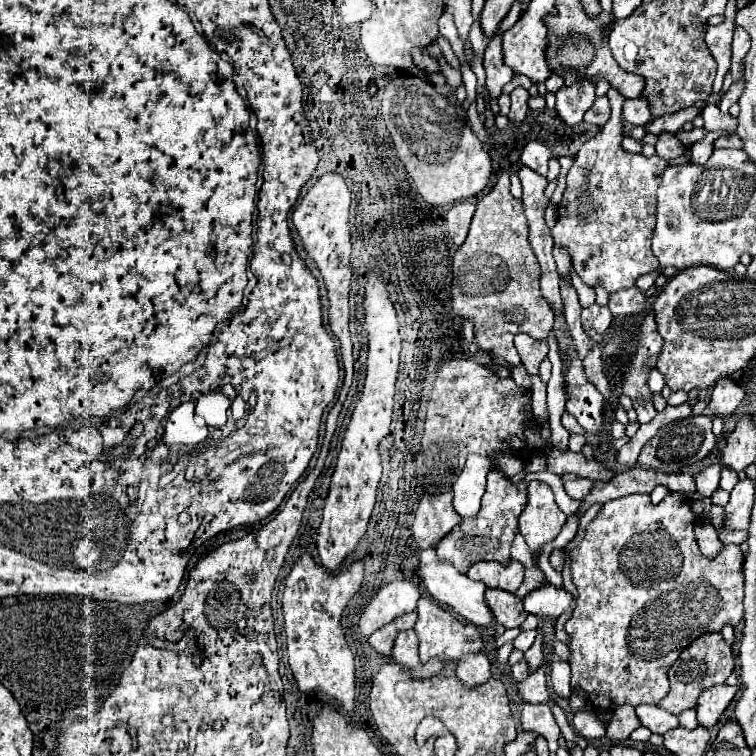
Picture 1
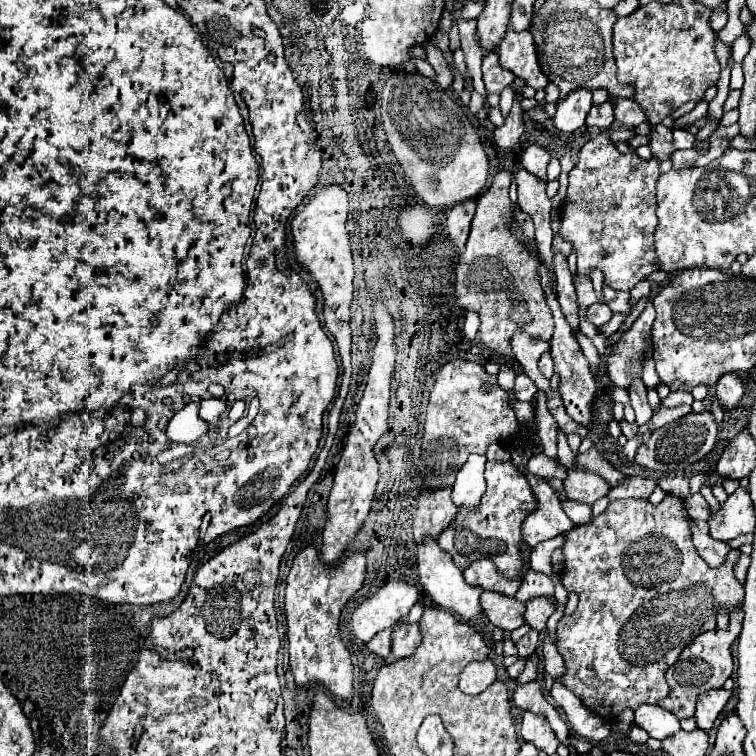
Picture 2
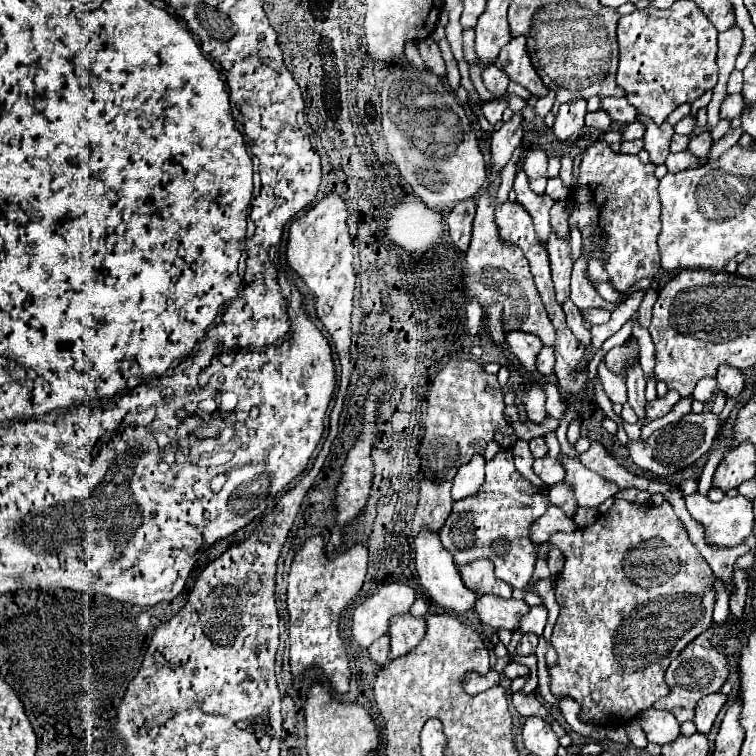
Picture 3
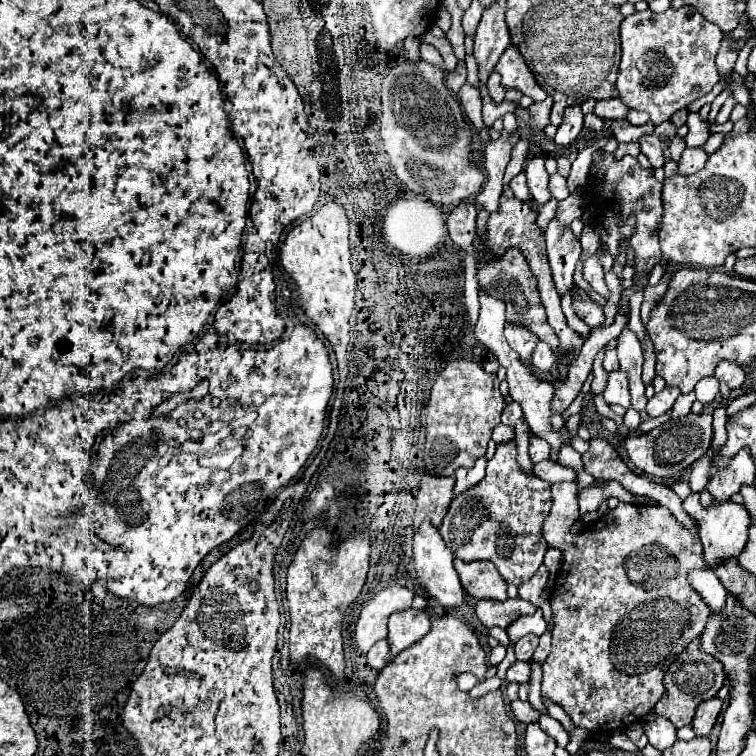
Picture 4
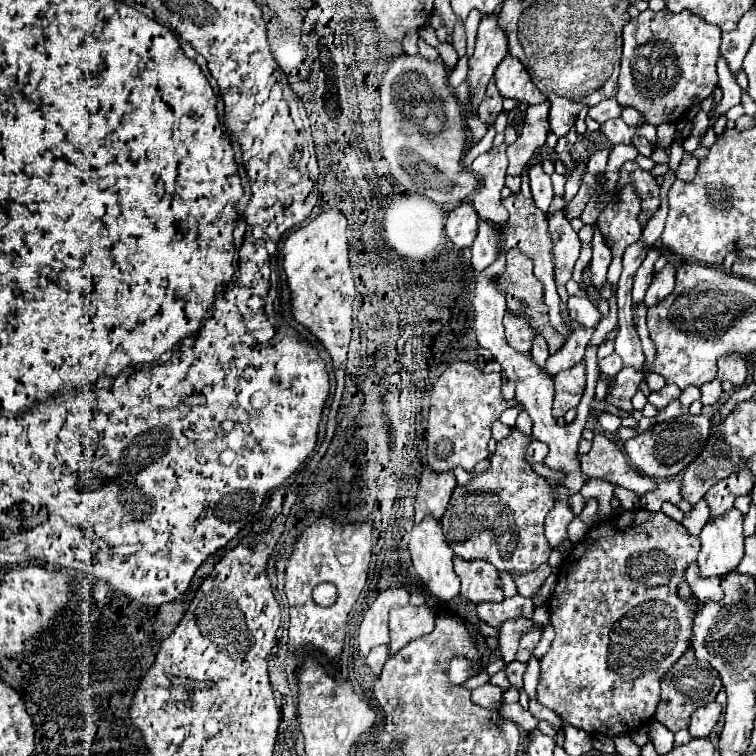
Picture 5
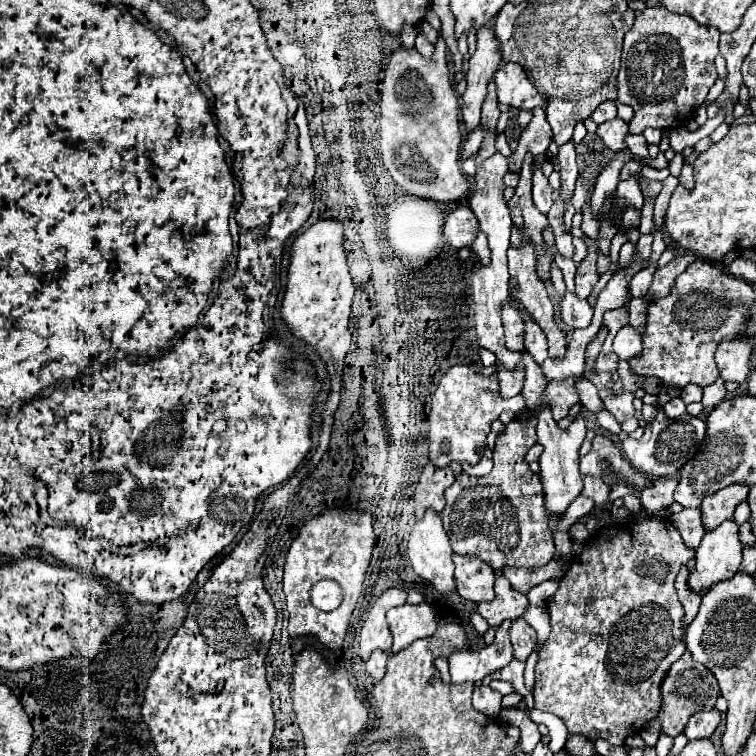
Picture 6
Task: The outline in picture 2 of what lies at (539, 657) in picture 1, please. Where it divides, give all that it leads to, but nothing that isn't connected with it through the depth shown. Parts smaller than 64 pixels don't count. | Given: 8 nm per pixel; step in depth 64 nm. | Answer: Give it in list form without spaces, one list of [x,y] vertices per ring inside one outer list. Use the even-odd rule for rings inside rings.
[[[534,654],[534,656],[526,662],[526,668],[524,668],[524,672],[520,674],[520,678],[516,678],[516,684],[532,682],[532,680],[536,680],[536,676],[538,676],[538,656]]]

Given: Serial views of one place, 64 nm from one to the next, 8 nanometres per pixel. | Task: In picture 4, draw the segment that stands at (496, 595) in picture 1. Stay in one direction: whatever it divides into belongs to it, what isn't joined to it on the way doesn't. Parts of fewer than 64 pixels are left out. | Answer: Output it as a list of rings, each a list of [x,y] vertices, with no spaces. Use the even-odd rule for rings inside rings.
[[[508,598],[506,602],[480,600],[476,604],[476,616],[486,628],[492,628],[492,626],[506,628],[518,616],[530,616],[534,612],[536,612],[536,606],[520,598]]]

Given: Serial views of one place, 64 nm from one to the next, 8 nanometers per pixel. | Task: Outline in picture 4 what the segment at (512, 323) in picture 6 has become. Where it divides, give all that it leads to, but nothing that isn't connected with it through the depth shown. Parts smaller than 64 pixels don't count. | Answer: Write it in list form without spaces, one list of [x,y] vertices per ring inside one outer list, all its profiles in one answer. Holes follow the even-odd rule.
[[[510,322],[506,324],[504,336],[506,336],[508,344],[512,346],[512,350],[516,350],[518,356],[520,356],[524,362],[530,362],[532,350],[534,350],[534,346],[538,344],[538,336],[532,334],[530,330],[526,330],[524,326],[514,326],[514,324],[510,324]]]

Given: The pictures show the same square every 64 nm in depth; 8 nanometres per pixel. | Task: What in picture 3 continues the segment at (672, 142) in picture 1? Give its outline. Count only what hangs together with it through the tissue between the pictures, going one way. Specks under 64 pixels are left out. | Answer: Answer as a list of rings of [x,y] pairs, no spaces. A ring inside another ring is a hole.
[[[639,115],[637,121],[646,124],[646,134],[644,134],[644,150],[650,154],[650,162],[660,166],[664,164],[666,156],[668,156],[668,148],[670,148],[670,140],[672,140],[672,134],[674,134],[674,128],[672,124],[664,122],[662,126],[654,124],[652,120],[644,115]]]

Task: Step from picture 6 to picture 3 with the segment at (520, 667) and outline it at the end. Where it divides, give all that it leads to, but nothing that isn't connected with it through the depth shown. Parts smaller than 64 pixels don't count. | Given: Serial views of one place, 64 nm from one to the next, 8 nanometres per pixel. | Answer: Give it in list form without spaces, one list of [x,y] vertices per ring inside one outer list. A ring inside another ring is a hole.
[[[512,662],[512,664],[508,664],[508,666],[504,668],[504,674],[506,674],[510,680],[514,680],[514,678],[518,678],[518,676],[528,676],[530,670],[528,670],[526,666],[518,664],[518,662]]]

